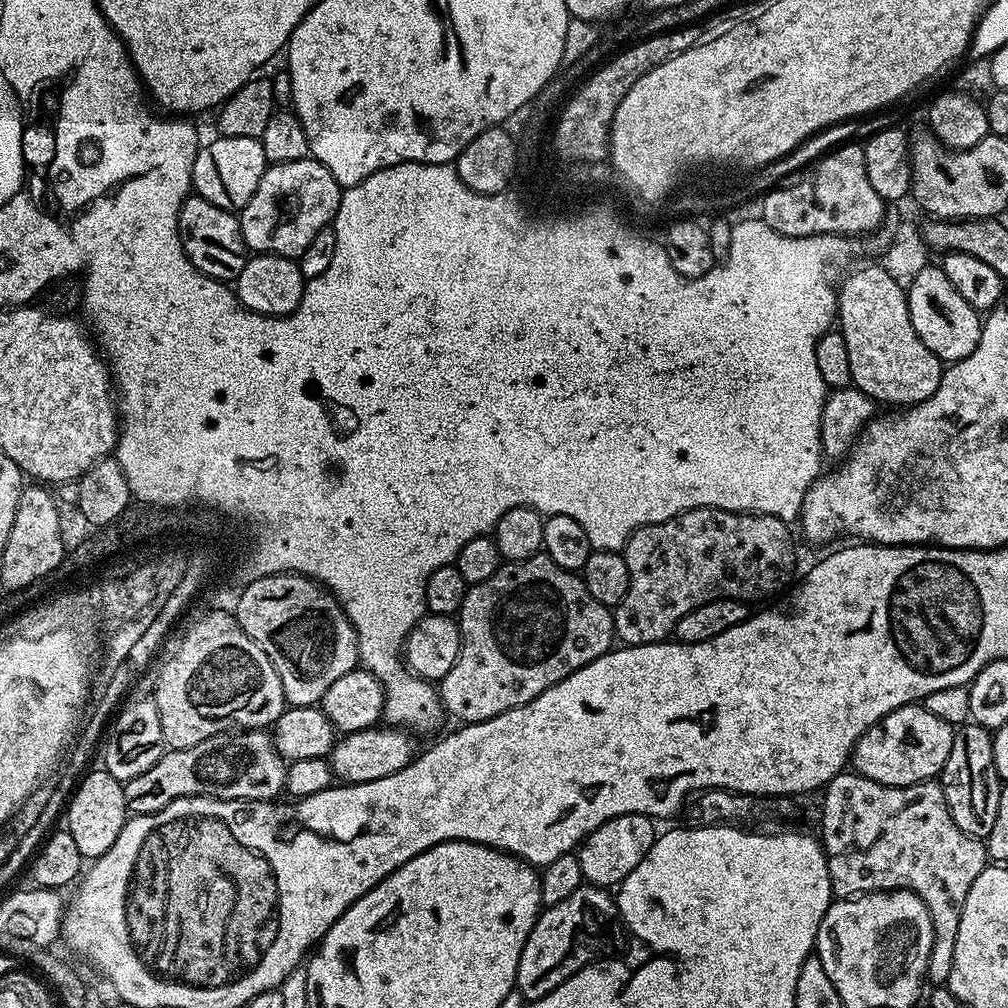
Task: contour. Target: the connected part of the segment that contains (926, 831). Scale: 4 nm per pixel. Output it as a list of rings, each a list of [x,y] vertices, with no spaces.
[[[845,770],[838,773],[826,785],[822,792],[823,796],[824,805],[820,808],[820,832],[818,831],[818,836],[824,846],[824,855],[828,857],[828,869],[830,870],[833,897],[851,898],[853,896],[865,896],[867,892],[894,892],[903,890],[912,892],[918,898],[922,898],[922,902],[928,908],[928,913],[932,919],[930,925],[932,952],[928,955],[926,976],[927,979],[929,976],[933,980],[931,982],[933,985],[947,985],[950,966],[954,966],[954,942],[958,942],[958,922],[962,922],[962,906],[966,902],[966,894],[970,894],[970,886],[974,882],[974,878],[978,878],[978,874],[982,874],[982,870],[989,867],[990,864],[987,843],[981,837],[971,836],[962,830],[958,830],[958,826],[952,817],[952,811],[948,808],[944,788],[935,779],[923,780],[921,784],[911,784],[905,788],[888,788],[884,784],[868,780],[855,770]]]

